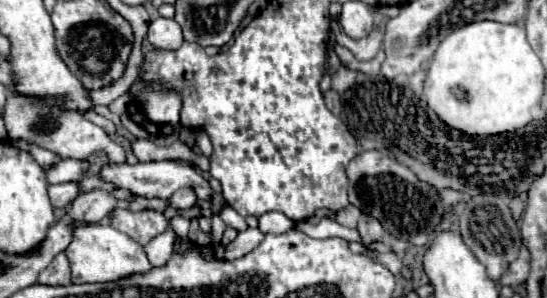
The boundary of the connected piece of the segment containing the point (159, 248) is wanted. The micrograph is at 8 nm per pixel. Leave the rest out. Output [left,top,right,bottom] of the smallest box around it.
[145,228,177,266]

